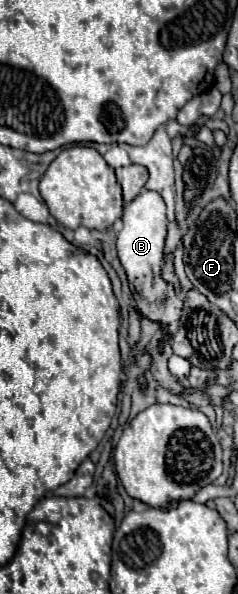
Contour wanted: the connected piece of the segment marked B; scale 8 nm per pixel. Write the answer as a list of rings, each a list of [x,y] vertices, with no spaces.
[[[143,188],[135,200],[125,204],[121,220],[123,220],[123,230],[117,234],[117,254],[127,276],[131,276],[135,290],[139,292],[139,298],[137,298],[139,312],[151,320],[159,320],[167,324],[165,332],[173,334],[179,328],[179,312],[183,302],[181,298],[177,298],[173,288],[165,284],[161,278],[163,246],[167,236],[165,202],[161,200],[161,196],[157,196],[157,192]]]

